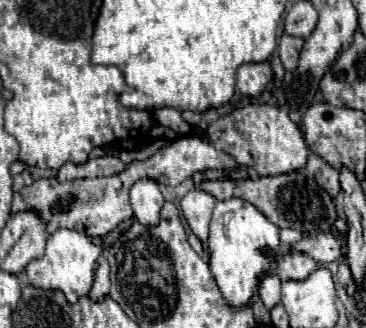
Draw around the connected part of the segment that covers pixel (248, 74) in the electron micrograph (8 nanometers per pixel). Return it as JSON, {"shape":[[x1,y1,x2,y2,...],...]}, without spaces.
{"shape":[[270,62,242,64,236,72,236,86,244,96,260,96,270,80,272,80]]}

